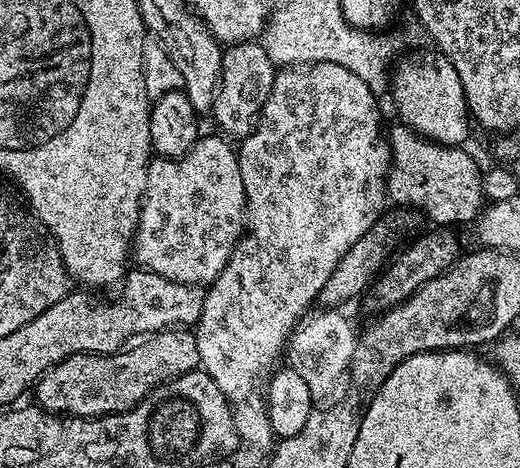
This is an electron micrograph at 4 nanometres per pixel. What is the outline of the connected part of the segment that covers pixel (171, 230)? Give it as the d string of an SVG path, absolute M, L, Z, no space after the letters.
M204 134L195 142L193 149L189 149L189 153L185 153L180 159L155 157L147 165L147 188L139 207L133 259L147 271L169 277L169 281L196 285L214 283L245 234L247 198L245 185L241 185L239 156L236 148L222 134L214 134Z

